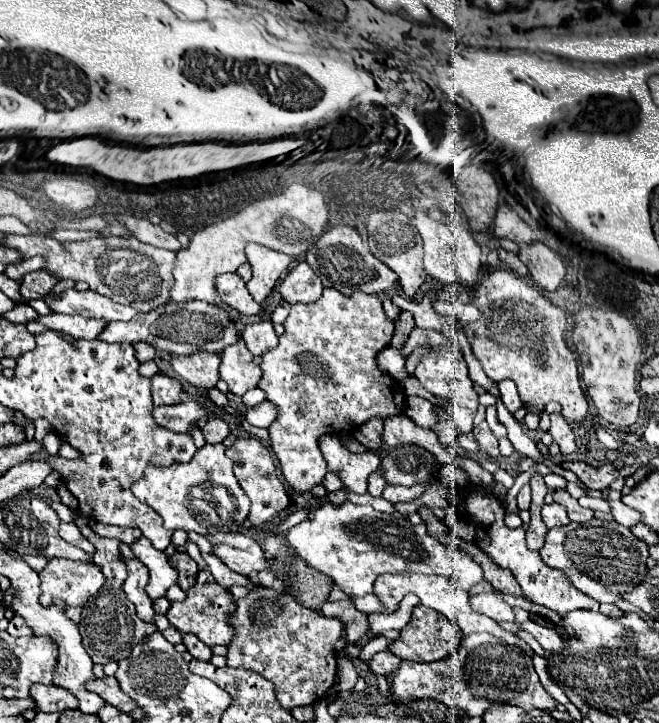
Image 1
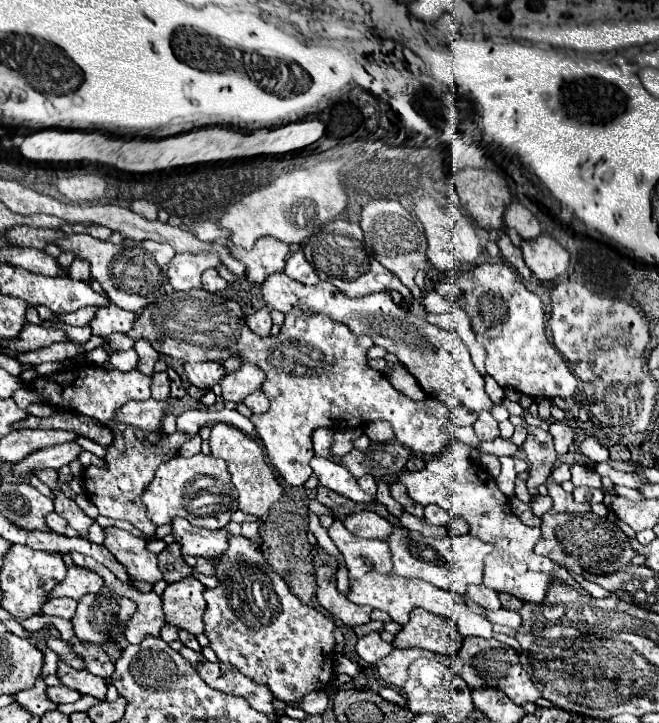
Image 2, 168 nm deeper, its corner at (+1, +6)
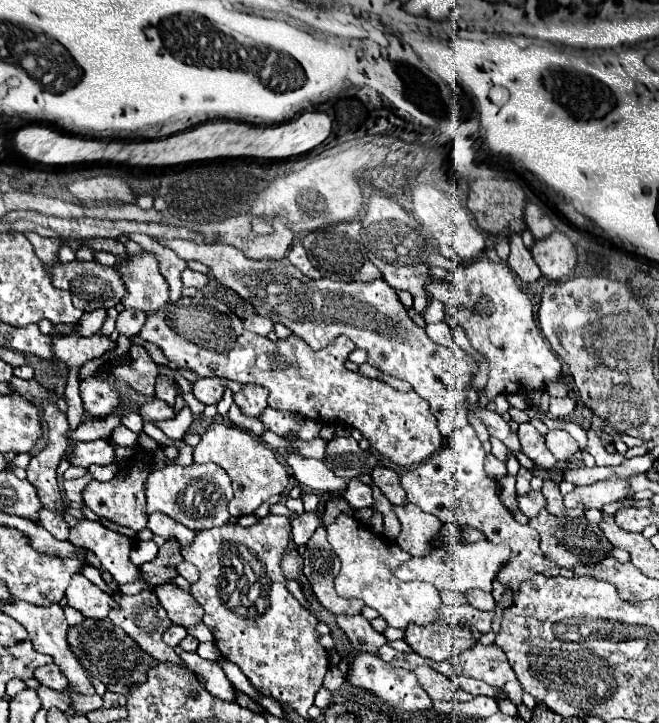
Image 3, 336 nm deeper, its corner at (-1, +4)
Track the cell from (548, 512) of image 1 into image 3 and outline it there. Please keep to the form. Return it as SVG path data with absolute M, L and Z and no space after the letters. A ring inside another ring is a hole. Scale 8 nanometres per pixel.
M530 491L528 495L518 495L518 509L526 515L526 517L534 517L540 513L540 509L546 507L546 499L536 493L536 491Z

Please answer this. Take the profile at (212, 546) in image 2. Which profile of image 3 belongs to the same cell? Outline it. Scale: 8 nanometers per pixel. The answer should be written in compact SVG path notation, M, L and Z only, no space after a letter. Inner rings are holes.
M152 513L148 517L148 525L146 525L154 535L160 535L164 539L180 539L180 545L190 545L194 541L194 531L184 527L182 523L176 523L174 519L162 515L162 513Z

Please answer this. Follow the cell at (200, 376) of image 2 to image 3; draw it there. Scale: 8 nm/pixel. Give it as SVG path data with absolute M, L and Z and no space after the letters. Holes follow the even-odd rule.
M206 377L206 379L198 379L194 383L194 397L198 401L202 401L204 405L216 405L222 399L222 393L224 393L222 379Z

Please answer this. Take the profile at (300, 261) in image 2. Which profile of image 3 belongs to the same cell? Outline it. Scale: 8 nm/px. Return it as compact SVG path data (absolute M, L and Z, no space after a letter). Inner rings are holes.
M300 241L290 249L288 259L290 259L292 265L296 265L296 267L298 267L304 275L308 275L310 279L320 279L320 277L322 277L322 275L318 273L318 269L310 263L310 259L308 259L308 255L306 255L306 251L304 251L304 245L302 245Z

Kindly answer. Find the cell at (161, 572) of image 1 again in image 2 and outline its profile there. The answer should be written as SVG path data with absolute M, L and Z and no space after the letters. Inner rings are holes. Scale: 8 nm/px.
M108 527L104 545L114 553L114 557L126 565L128 573L132 573L134 581L146 581L156 583L162 579L162 573L158 569L158 555L148 551L146 541L140 537L134 537L128 531Z

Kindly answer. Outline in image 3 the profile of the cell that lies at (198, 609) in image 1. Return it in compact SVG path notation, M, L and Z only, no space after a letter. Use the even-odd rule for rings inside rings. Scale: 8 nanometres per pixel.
M164 583L154 587L154 595L158 597L160 605L166 609L174 625L194 627L202 621L202 607L198 607L196 599L188 591L182 591L172 583Z

